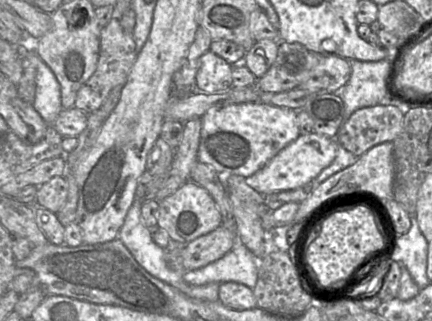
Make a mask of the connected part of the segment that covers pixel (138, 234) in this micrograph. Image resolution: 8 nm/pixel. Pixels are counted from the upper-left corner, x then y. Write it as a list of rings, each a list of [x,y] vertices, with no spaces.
[[[136,201],[129,208],[118,235],[118,238],[129,249],[136,261],[151,275],[173,286],[191,298],[207,301],[218,301],[219,283],[208,283],[201,286],[190,285],[185,282],[182,273],[178,273],[169,266],[166,259],[166,251],[154,242],[152,238],[152,230],[142,221],[141,203],[142,201]]]

